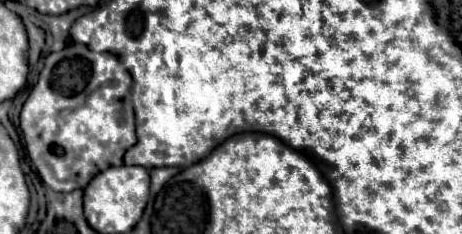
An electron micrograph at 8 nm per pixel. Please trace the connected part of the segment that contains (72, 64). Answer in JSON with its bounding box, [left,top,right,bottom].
[21,43,135,193]

